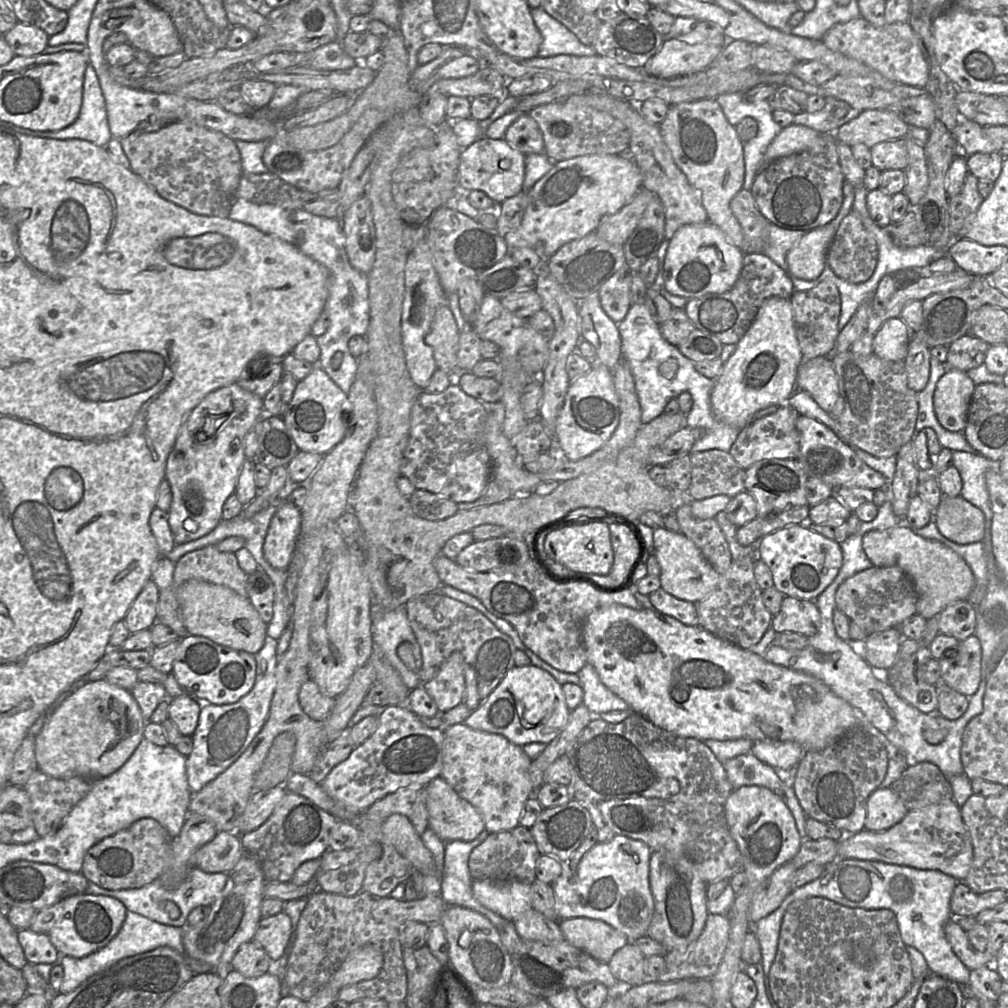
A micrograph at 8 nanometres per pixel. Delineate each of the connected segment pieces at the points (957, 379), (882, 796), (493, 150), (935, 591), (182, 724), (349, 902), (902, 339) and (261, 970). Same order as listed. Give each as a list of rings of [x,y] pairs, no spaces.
[[[948,368],[934,392],[934,410],[939,423],[952,432],[963,432],[968,406],[975,389],[967,372]]]
[[[877,788],[867,800],[864,827],[871,832],[883,832],[899,823],[908,808],[889,788]]]
[[[479,138],[462,150],[458,165],[458,186],[461,192],[482,191],[494,204],[501,204],[524,191],[525,155],[508,145],[504,139]]]
[[[905,522],[885,530],[868,531],[862,546],[874,566],[897,566],[907,573],[918,596],[916,614],[927,620],[938,616],[951,603],[966,600],[974,588],[974,575],[961,556],[939,541],[919,536]]]
[[[178,696],[169,700],[168,718],[182,735],[192,736],[198,724],[201,707],[202,702],[193,696]]]
[[[320,889],[307,897],[286,966],[286,983],[291,996],[307,1002],[328,982],[350,952],[365,944],[372,944],[378,946],[383,954],[384,961],[380,972],[373,979],[344,986],[338,994],[338,1000],[348,1004],[363,998],[383,999],[388,1004],[405,1000],[407,976],[399,930],[374,920],[371,915],[374,899],[375,897],[364,891],[354,896],[343,896]]]
[[[900,316],[888,319],[874,334],[873,353],[884,360],[903,361],[907,355],[911,333]]]
[[[253,939],[243,943],[237,949],[230,962],[231,969],[248,978],[265,974],[269,965],[269,956]]]

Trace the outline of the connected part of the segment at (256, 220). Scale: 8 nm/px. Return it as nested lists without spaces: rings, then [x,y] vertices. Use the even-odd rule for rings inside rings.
[[[234,199],[228,215],[233,221],[254,226],[258,230],[297,244],[297,235],[304,233],[304,240],[298,247],[315,261],[322,264],[328,271],[328,297],[324,312],[328,314],[330,325],[327,331],[316,337],[320,348],[318,365],[345,392],[349,393],[357,377],[358,359],[349,351],[349,340],[352,336],[365,336],[370,322],[370,306],[368,298],[368,277],[356,270],[349,262],[345,249],[345,234],[342,221],[311,214],[296,207],[283,205],[256,204],[244,199]],[[337,352],[343,353],[343,361],[338,369],[332,367],[332,358]]]

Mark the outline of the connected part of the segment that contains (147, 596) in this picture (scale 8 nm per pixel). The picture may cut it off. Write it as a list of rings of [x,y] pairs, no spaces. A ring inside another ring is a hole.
[[[149,579],[123,619],[130,633],[149,629],[156,622],[158,597],[159,589],[154,581]]]

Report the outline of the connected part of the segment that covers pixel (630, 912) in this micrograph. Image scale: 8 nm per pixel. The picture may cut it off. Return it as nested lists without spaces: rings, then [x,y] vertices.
[[[615,835],[606,843],[597,842],[575,869],[566,869],[553,883],[556,911],[560,919],[587,917],[601,920],[627,936],[630,941],[645,936],[654,914],[654,899],[650,888],[649,869],[652,850],[640,841]]]

